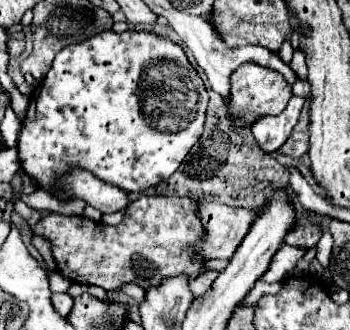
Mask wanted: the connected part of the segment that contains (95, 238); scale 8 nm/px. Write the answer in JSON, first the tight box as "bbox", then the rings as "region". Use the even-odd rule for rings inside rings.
{"bbox":[34,195,202,291],"region":[[[142,195],[126,207],[126,215],[118,225],[48,213],[36,223],[34,235],[44,237],[52,245],[56,267],[64,277],[70,277],[74,283],[98,285],[106,291],[118,289],[128,281],[148,289],[150,285],[158,285],[164,277],[196,277],[202,271],[202,259],[194,255],[202,225],[196,217],[196,201],[188,197]]]}

